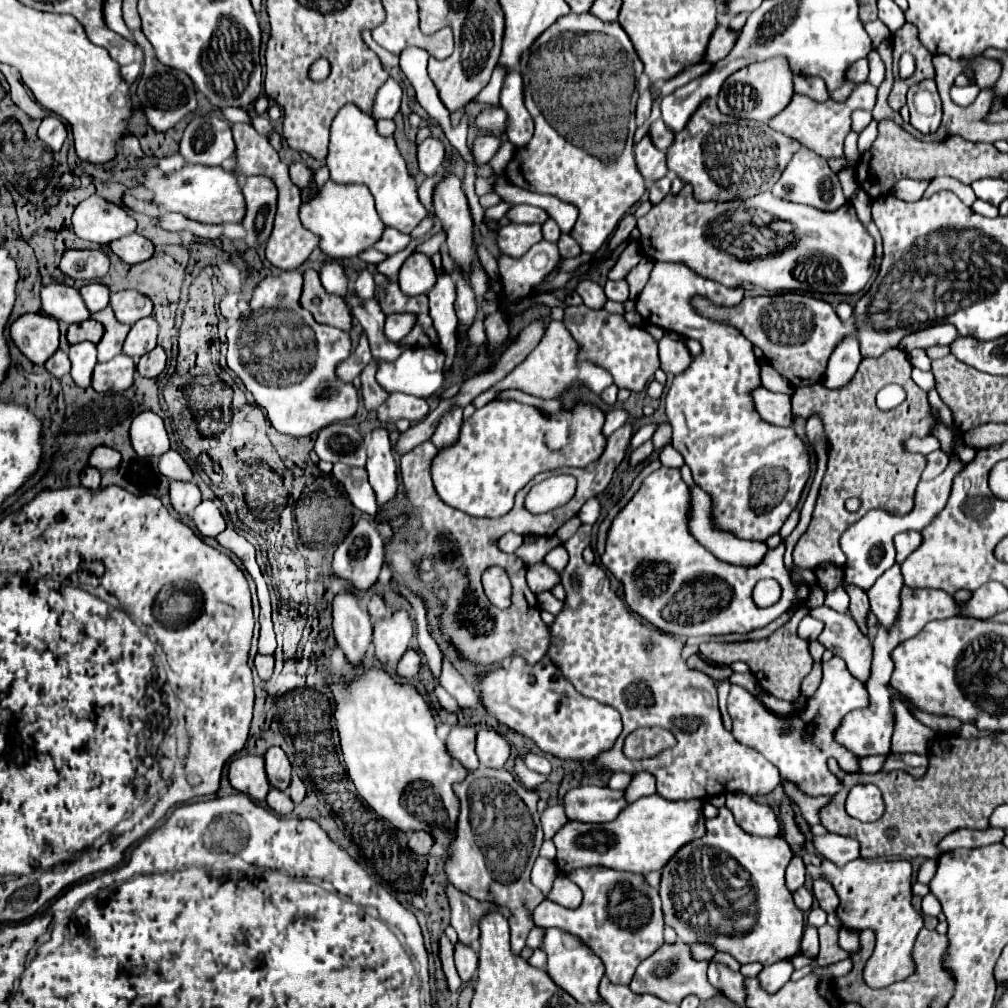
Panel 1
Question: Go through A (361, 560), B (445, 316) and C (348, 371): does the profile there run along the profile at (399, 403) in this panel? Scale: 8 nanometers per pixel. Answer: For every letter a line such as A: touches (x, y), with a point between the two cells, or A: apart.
A: apart
B: apart
C: apart

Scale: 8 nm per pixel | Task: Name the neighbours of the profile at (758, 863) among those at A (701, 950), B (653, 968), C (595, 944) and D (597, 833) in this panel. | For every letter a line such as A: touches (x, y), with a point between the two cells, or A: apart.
A: touches (706, 944)
B: touches (683, 942)
C: touches (661, 907)
D: touches (704, 828)

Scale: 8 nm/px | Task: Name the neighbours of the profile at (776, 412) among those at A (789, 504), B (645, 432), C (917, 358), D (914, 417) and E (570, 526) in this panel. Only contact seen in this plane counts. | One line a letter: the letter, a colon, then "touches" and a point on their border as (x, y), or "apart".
A: touches (759, 414)
B: apart
C: apart
D: touches (790, 406)
E: apart

